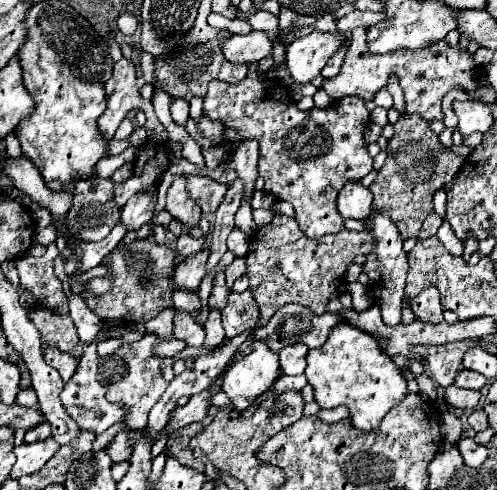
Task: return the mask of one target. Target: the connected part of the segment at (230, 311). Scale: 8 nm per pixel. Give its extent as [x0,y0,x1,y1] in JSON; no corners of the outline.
[222,292,258,338]

